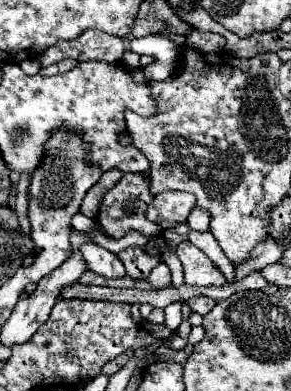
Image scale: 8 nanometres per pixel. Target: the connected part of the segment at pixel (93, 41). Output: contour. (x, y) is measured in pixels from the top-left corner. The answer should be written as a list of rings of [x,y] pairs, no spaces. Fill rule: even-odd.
[[[85,30],[79,38],[75,40],[59,40],[55,46],[45,48],[39,56],[37,62],[47,68],[51,64],[57,64],[65,58],[83,62],[83,60],[103,60],[103,62],[121,62],[125,52],[125,42],[123,38],[111,36],[101,30]]]

